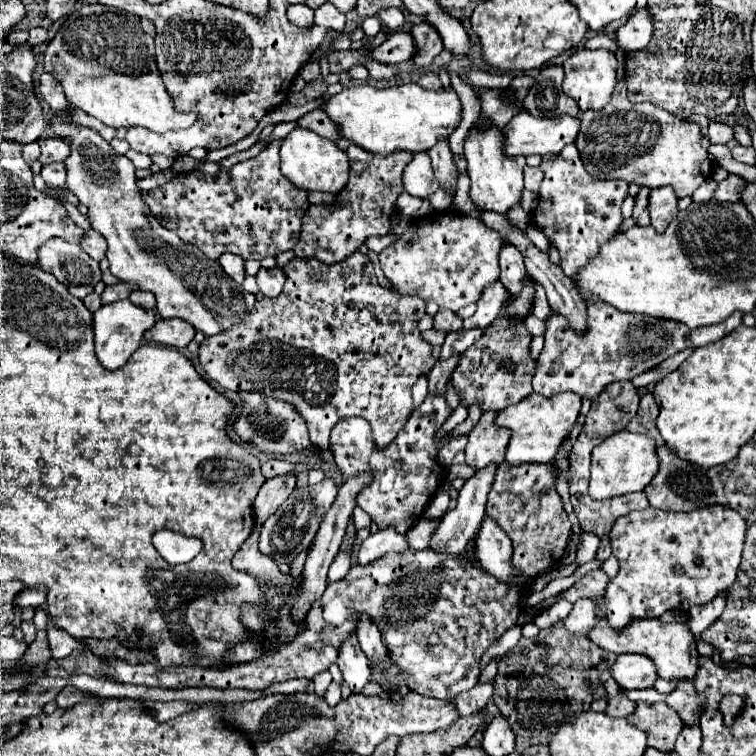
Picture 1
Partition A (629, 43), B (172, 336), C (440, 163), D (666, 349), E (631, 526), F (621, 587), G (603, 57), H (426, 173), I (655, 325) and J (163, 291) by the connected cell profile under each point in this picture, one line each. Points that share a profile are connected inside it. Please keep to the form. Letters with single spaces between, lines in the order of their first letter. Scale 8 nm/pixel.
A
B
C
D I
E F
G
H
J

